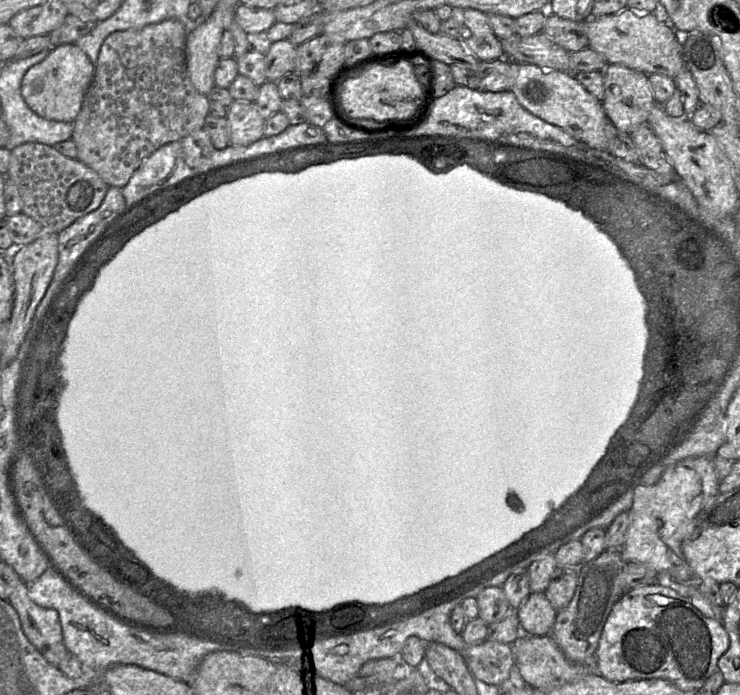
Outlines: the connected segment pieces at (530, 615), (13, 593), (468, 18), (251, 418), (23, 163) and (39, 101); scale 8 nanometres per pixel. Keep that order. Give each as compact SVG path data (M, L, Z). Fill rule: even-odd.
M530 593L517 610L522 635L545 636L551 634L558 611L545 593Z
M8 565L4 568L2 579L7 583L9 588L8 601L19 615L25 636L51 665L57 667L67 654L67 649L63 644L63 634L58 612L35 604L28 596L28 585L20 579L11 566Z
M472 8L456 10L461 15L458 40L480 61L505 56L502 41L495 35L488 15Z
M379 155L379 156L375 156L375 157L362 157L362 158L358 158L358 159L350 159L350 160L340 160L340 161L337 161L337 162L335 162L335 163L332 163L332 164L327 164L327 165L318 165L318 166L312 166L312 167L310 167L310 168L308 168L308 169L306 169L306 170L305 170L305 171L303 171L303 172L300 172L300 173L299 173L299 174L284 174L284 173L260 173L260 174L258 174L258 175L255 175L255 176L253 176L253 177L250 177L250 178L244 178L244 179L241 179L241 180L238 180L238 181L235 181L235 182L233 182L233 183L230 183L230 184L225 184L225 185L222 185L222 186L220 186L220 187L218 187L218 188L216 188L216 189L214 189L214 190L212 190L212 191L209 191L209 192L207 192L207 193L204 193L204 194L202 194L202 195L201 195L201 196L199 196L199 197L197 197L197 198L195 198L195 199L193 199L193 200L192 200L192 201L190 201L190 202L189 202L189 203L187 203L187 204L186 204L186 205L184 205L184 206L182 206L182 207L181 207L181 208L179 208L179 210L178 210L178 211L176 211L176 212L173 212L173 213L171 213L171 214L169 214L169 215L168 215L168 216L166 216L166 217L165 217L165 218L164 218L164 219L162 219L162 220L161 220L161 221L159 221L159 222L157 222L157 223L155 223L155 224L153 224L153 225L151 225L151 226L149 226L149 227L148 227L148 228L146 228L146 229L145 229L145 230L144 230L144 231L143 231L143 232L141 232L141 233L140 233L140 234L138 234L138 235L137 235L137 236L135 236L135 237L133 237L133 238L132 238L132 239L131 239L131 240L130 240L130 241L129 241L129 242L128 242L128 243L127 243L127 244L126 244L126 245L125 245L125 246L124 246L124 247L123 247L123 249L122 249L122 250L121 250L121 251L120 251L120 252L119 252L119 253L118 253L118 254L117 254L117 255L116 255L116 256L115 256L115 257L114 257L114 258L113 258L113 259L112 259L112 260L111 260L111 261L110 261L110 262L109 262L109 263L108 263L108 264L106 264L106 265L105 265L105 266L104 266L104 267L103 267L103 268L102 268L102 270L101 270L101 271L100 271L100 274L99 274L99 276L98 276L98 278L97 278L97 279L96 279L96 281L95 281L95 284L94 284L94 286L93 286L93 288L92 288L92 289L91 289L91 290L90 290L90 291L89 291L89 292L88 292L88 293L87 293L87 294L86 294L86 295L85 295L85 296L84 296L84 297L83 297L83 299L82 299L82 300L81 300L81 302L80 302L80 303L79 303L79 305L78 305L78 308L77 308L77 311L76 311L76 313L75 313L75 315L74 315L74 317L73 317L73 318L72 318L72 320L71 320L71 322L70 322L70 324L69 324L69 327L68 327L68 333L67 333L67 337L66 337L66 339L65 339L65 341L64 341L64 344L63 344L63 349L62 349L62 353L61 353L61 357L60 357L60 367L61 367L61 375L62 375L62 379L63 379L63 390L62 390L62 393L61 393L61 396L60 396L60 399L59 399L59 403L58 403L58 408L57 408L57 422L58 422L58 426L59 426L59 429L60 429L60 431L61 431L61 435L62 435L62 444L63 444L63 447L64 447L64 449L65 449L65 452L66 452L66 455L67 455L67 458L68 458L68 462L69 462L69 465L70 465L70 468L71 468L71 471L72 471L72 473L73 473L73 476L74 476L74 479L75 479L75 481L76 481L76 484L77 484L77 487L78 487L78 490L79 490L79 493L80 493L80 495L81 495L81 498L82 498L82 500L83 500L83 502L84 502L84 503L85 503L85 505L86 505L86 506L87 506L87 507L88 507L88 508L89 508L89 509L90 509L90 510L92 510L92 511L93 511L93 512L94 512L94 513L96 513L96 514L98 514L98 515L99 515L99 516L100 516L100 517L101 517L101 518L102 518L102 519L103 519L103 520L104 520L104 521L105 521L105 522L106 522L106 523L107 523L107 524L109 524L109 525L110 525L110 526L111 526L111 527L112 527L112 528L113 528L113 529L114 529L114 530L115 530L115 531L116 531L116 533L117 533L117 534L118 534L118 536L119 536L119 538L120 538L120 539L121 539L121 540L122 540L122 541L123 541L123 543L124 543L124 544L125 544L125 545L126 545L126 546L127 546L127 547L128 547L128 548L130 548L130 549L131 549L131 550L132 550L132 551L133 551L133 552L134 552L134 553L135 553L135 555L136 555L136 556L137 556L137 557L138 557L138 558L139 558L139 559L140 559L140 560L141 560L141 561L142 561L142 562L144 562L144 563L145 563L145 564L146 564L146 565L147 565L147 566L148 566L148 567L149 567L149 568L150 568L150 570L151 570L151 571L152 571L152 572L153 572L153 573L154 573L154 574L155 574L155 575L156 575L156 576L157 576L157 577L159 577L159 578L161 578L161 579L163 579L163 580L165 580L165 581L167 581L167 582L168 582L168 583L170 583L170 584L172 584L172 585L173 585L173 586L174 586L174 587L176 587L176 588L177 588L177 589L179 589L179 590L181 590L181 591L184 591L184 592L187 592L187 593L199 593L199 592L204 592L204 591L219 591L219 592L222 592L222 593L223 593L223 594L224 594L224 595L225 595L225 596L227 596L227 597L228 597L228 598L232 598L232 599L238 599L238 600L241 600L241 601L242 601L242 602L244 602L244 603L245 603L245 604L246 604L246 605L247 605L247 606L248 606L248 607L249 607L249 608L250 608L250 609L251 609L251 610L252 610L252 611L254 611L254 612L264 612L264 611L276 611L276 610L279 610L279 609L282 609L282 608L305 608L305 609L308 609L308 610L314 610L314 611L323 611L323 610L328 610L328 609L330 609L330 608L332 608L332 607L333 607L333 606L335 606L335 605L337 605L337 604L341 604L341 603L344 603L344 602L349 602L349 601L358 601L358 602L362 602L362 603L388 603L388 602L391 602L391 601L394 601L394 600L396 600L396 599L398 599L398 598L400 598L400 597L403 597L403 596L406 596L406 595L411 595L411 594L414 594L414 593L416 593L416 592L418 592L418 591L419 591L419 590L422 590L422 589L423 589L423 588L425 588L425 587L428 587L428 586L431 586L431 585L434 585L434 584L437 584L437 583L439 583L439 582L441 582L441 581L442 581L442 580L444 580L444 579L445 579L445 578L447 578L447 577L450 577L450 576L454 576L454 575L457 575L457 574L459 574L459 573L460 573L460 572L462 572L462 571L463 571L463 570L465 570L465 569L467 569L467 568L469 568L469 567L471 567L471 566L472 566L472 565L474 565L474 564L476 564L476 563L478 563L478 562L480 562L480 561L481 561L481 560L483 560L483 559L484 559L484 558L486 558L486 557L488 557L488 556L490 556L490 555L491 555L491 554L493 554L493 553L495 553L495 552L497 552L497 551L499 551L499 550L501 550L501 549L502 549L502 548L504 548L504 547L506 547L506 546L507 546L507 545L508 545L508 544L510 544L510 543L511 543L511 542L513 542L513 541L515 541L515 540L517 540L517 539L518 539L518 538L520 538L520 537L521 537L521 536L522 536L522 535L523 535L523 534L524 534L524 533L525 533L525 532L527 532L527 531L529 531L529 530L530 530L530 529L532 529L532 528L534 528L534 527L537 527L537 526L539 526L539 525L540 525L540 524L541 524L541 523L542 523L542 522L543 522L543 520L544 520L544 519L545 519L545 517L546 517L546 516L547 516L547 514L548 514L548 513L549 513L549 512L550 512L550 511L551 511L551 509L553 509L553 508L556 508L556 507L558 507L558 506L559 506L559 505L560 505L560 504L561 504L561 503L562 503L562 502L563 502L563 501L564 501L564 500L565 500L565 499L566 499L566 498L567 498L567 497L568 497L568 496L569 496L569 495L570 495L570 494L571 494L571 493L573 493L573 492L574 492L574 491L575 491L575 490L576 490L576 489L577 489L577 488L578 488L578 487L579 487L579 486L580 486L580 485L581 485L581 484L582 484L582 483L583 483L583 482L584 482L584 480L585 480L585 479L586 479L586 477L587 477L587 476L588 476L588 474L589 474L589 472L590 472L590 471L591 471L591 469L592 469L592 468L593 468L593 467L594 467L594 465L595 465L595 464L596 464L596 463L597 463L597 461L598 461L598 460L599 460L599 459L600 459L600 458L601 458L601 457L602 457L602 456L603 456L603 454L604 454L604 453L605 453L605 451L606 451L606 448L607 448L607 445L608 445L608 443L609 443L609 441L610 441L610 439L611 439L611 437L612 437L612 436L613 436L613 434L614 434L614 433L615 433L615 431L616 431L616 430L617 430L617 429L618 429L618 428L619 428L619 426L620 426L620 425L621 425L621 424L622 424L622 423L623 423L623 422L624 422L624 421L625 421L625 420L626 420L626 418L627 418L627 416L628 416L628 414L629 414L629 412L630 412L630 410L631 410L631 408L632 408L632 407L633 407L633 405L634 405L634 403L635 403L635 401L636 401L636 399L637 399L637 396L638 396L638 392L639 392L639 387L640 387L640 382L641 382L641 379L642 379L642 374L643 374L643 370L642 370L642 366L643 366L643 357L644 357L644 352L645 352L645 349L646 349L646 345L647 345L647 340L648 340L648 330L647 330L647 325L646 325L646 320L645 320L645 312L646 312L646 305L645 305L645 301L644 301L644 297L643 297L643 295L642 295L642 293L641 293L641 291L640 291L640 289L639 289L639 287L638 287L638 284L637 284L637 281L636 281L636 277L635 277L635 274L634 274L634 272L633 272L633 270L632 270L632 268L631 268L631 267L630 267L630 265L629 265L629 264L628 264L628 262L627 262L627 261L626 261L626 259L625 259L625 258L624 258L624 257L623 257L623 255L622 255L622 254L621 254L621 252L620 252L620 250L619 250L619 248L618 248L618 247L617 247L617 245L616 245L616 244L615 244L615 243L614 243L614 242L613 242L613 241L612 241L612 240L611 240L611 239L610 239L610 238L609 238L609 237L608 237L608 236L607 236L607 235L606 235L606 234L605 234L605 233L604 233L604 232L603 232L603 231L602 231L602 230L601 230L601 229L600 229L600 228L599 228L599 227L598 227L598 226L597 226L597 225L596 225L596 224L595 224L595 223L594 223L594 222L593 222L593 221L592 221L592 220L590 220L590 219L589 219L589 218L587 218L587 217L586 217L586 216L585 216L585 215L584 215L584 214L582 214L582 213L581 213L581 212L579 212L579 211L577 211L577 210L574 210L574 209L571 209L571 208L569 208L569 207L568 207L568 206L566 206L566 205L565 205L565 204L564 204L564 203L563 203L563 202L560 202L560 201L557 201L557 200L553 200L553 199L550 199L550 198L548 198L548 197L546 197L546 196L544 196L544 195L541 195L541 194L537 194L537 193L533 193L533 192L527 192L527 191L521 191L521 190L517 190L517 189L514 189L514 188L511 188L511 187L509 187L509 186L506 186L506 185L504 185L504 184L501 184L501 183L499 183L499 182L497 182L497 181L496 181L496 180L494 180L494 179L491 179L491 178L489 178L489 177L487 177L487 176L485 176L485 175L483 175L483 174L481 174L481 173L479 173L479 172L477 172L477 171L475 171L475 170L473 170L473 169L472 169L472 168L470 168L470 167L469 167L469 166L467 166L467 165L461 165L461 166L458 166L458 167L456 167L456 168L454 168L454 169L452 169L452 170L450 170L450 171L448 171L448 172L445 172L445 173L438 173L438 174L437 174L437 173L433 173L433 172L431 172L431 171L429 171L429 170L428 170L428 169L427 169L427 168L425 168L425 167L424 167L424 166L423 166L423 165L422 165L422 164L420 164L420 163L419 163L419 162L418 162L418 161L416 161L416 160L414 160L414 159L413 159L413 158L410 158L410 157L408 157L408 156L405 156L405 155L399 155L399 156L392 156L392 155ZM509 491L514 491L514 492L516 492L516 493L517 493L517 494L518 494L518 495L519 495L519 496L520 496L520 498L521 498L521 499L522 499L522 500L523 500L523 502L524 502L524 503L525 503L525 510L524 510L524 511L523 511L523 512L522 512L522 513L520 513L520 514L516 514L516 513L514 513L514 512L512 512L512 511L511 511L511 510L510 510L510 509L509 509L509 508L508 508L508 507L507 507L507 505L506 505L506 495L507 495L507 493L508 493L508 492L509 492Z
M24 143L11 151L8 177L16 184L22 199L22 213L37 221L46 232L59 233L78 218L96 210L110 187L92 168L71 159L53 146L41 143Z
M75 43L52 48L48 56L30 67L21 82L21 94L28 107L47 120L74 122L93 79L95 65Z

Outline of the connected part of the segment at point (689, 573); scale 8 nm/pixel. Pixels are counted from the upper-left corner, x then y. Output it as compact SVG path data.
M696 456L668 466L656 484L636 486L633 506L629 510L630 525L621 547L625 562L646 564L658 575L667 575L668 578L681 584L697 583L695 574L683 554L683 544L694 531L695 520L699 512L719 494L719 483L715 472L714 458Z

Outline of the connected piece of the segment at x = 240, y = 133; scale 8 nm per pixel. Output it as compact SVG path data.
M234 101L226 116L229 124L229 143L233 146L248 146L264 136L266 120L256 102Z

